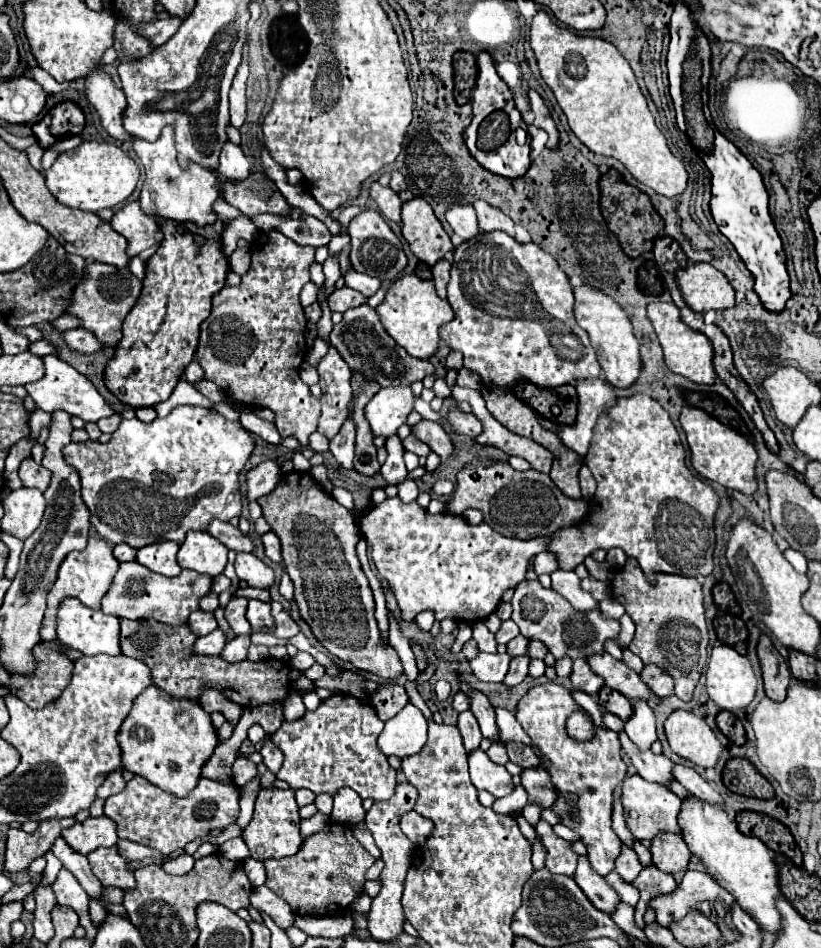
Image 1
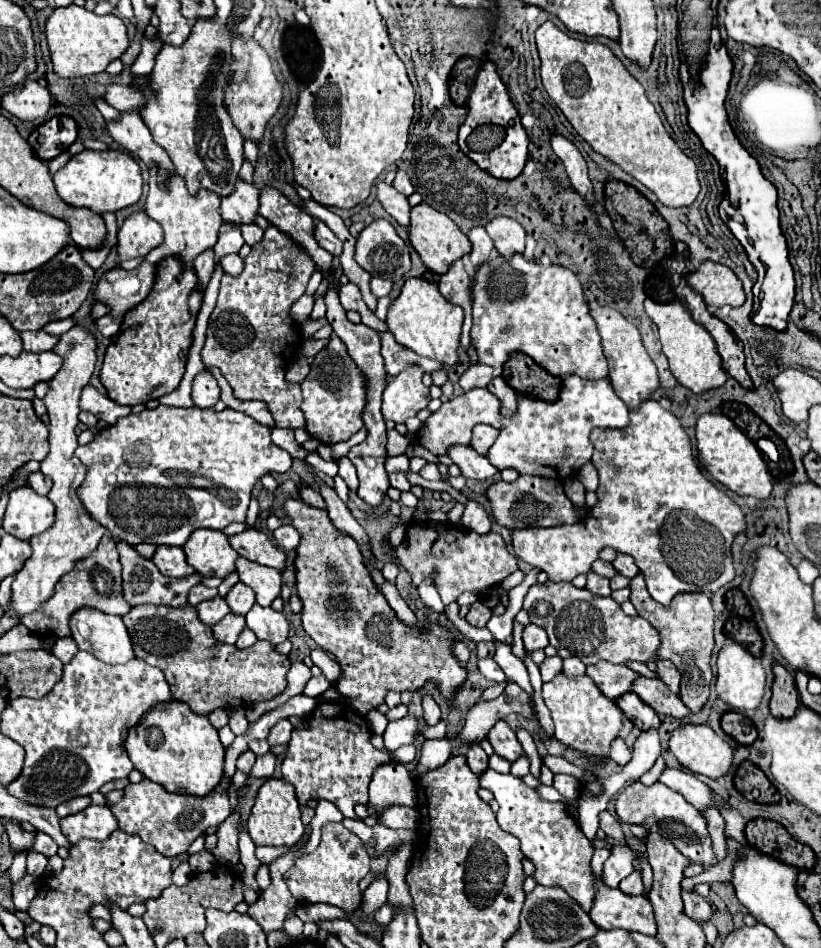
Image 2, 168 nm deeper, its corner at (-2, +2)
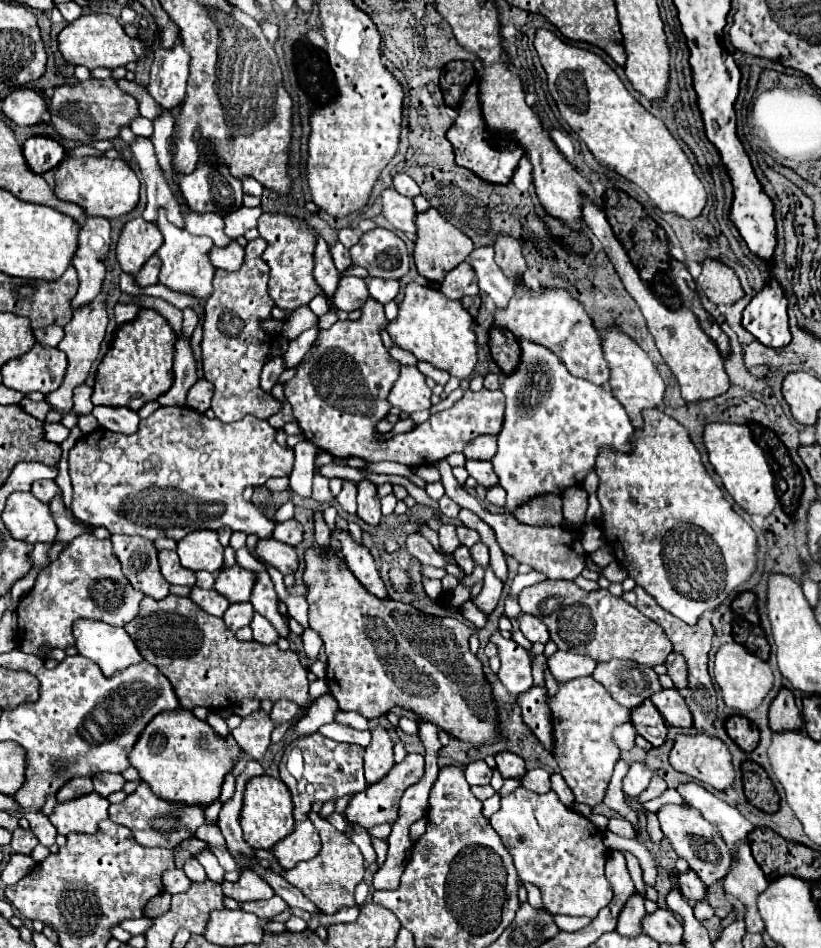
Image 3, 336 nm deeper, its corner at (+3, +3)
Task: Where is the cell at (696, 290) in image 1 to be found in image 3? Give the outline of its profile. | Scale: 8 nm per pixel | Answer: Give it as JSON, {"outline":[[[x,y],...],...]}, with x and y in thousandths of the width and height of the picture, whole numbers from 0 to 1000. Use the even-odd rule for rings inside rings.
{"outline":[[[857,274],[855,289],[850,293],[855,308],[870,321],[894,321],[906,312],[904,300],[892,283],[875,274]]]}

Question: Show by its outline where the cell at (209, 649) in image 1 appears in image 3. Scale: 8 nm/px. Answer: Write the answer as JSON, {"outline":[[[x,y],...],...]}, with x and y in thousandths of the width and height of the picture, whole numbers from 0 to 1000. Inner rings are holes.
{"outline":[[[297,635],[297,637],[280,637],[280,641],[275,643],[273,648],[273,656],[275,660],[287,667],[290,662],[295,660],[302,660],[305,654],[309,650],[309,639],[305,635]]]}

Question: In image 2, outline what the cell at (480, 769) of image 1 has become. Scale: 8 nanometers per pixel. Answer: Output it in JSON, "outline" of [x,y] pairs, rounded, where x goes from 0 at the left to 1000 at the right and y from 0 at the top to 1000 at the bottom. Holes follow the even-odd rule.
{"outline":[[[591,811],[583,820],[586,830],[596,832],[608,847],[605,868],[613,877],[627,881],[635,887],[635,898],[652,910],[652,927],[657,934],[681,934],[686,936],[700,950],[710,955],[713,961],[720,959],[720,950],[725,944],[722,923],[717,917],[722,891],[708,879],[705,870],[698,862],[691,860],[686,847],[669,847],[654,841],[652,832],[642,830],[637,822],[625,820],[622,815],[605,815],[600,811]]]}

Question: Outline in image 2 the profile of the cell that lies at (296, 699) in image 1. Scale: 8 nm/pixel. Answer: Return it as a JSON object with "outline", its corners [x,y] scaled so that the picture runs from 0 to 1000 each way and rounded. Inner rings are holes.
{"outline":[[[390,712],[389,714],[380,714],[375,718],[368,732],[375,735],[385,736],[392,733],[402,725],[403,720],[401,720],[393,712]]]}

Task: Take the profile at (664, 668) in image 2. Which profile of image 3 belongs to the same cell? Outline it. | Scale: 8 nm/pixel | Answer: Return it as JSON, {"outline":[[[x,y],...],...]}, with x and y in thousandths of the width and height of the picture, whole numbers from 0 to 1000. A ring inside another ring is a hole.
{"outline":[[[819,688],[811,696],[811,705],[814,705],[814,713],[821,717],[823,726],[826,728],[833,728],[838,717],[836,717],[836,711],[838,711],[838,703],[836,703],[836,696],[833,692],[826,692],[823,688]]]}

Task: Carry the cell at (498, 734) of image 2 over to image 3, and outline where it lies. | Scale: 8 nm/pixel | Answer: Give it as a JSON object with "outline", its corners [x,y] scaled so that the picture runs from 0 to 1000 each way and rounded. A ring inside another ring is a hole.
{"outline":[[[611,793],[604,797],[604,806],[607,806],[607,814],[611,816],[611,821],[629,821],[636,823],[641,812],[641,806],[636,800],[631,800],[624,793]]]}

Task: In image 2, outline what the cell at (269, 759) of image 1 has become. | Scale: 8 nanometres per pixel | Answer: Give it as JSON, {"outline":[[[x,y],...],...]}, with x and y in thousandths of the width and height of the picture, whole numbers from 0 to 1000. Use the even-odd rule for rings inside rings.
{"outline":[[[342,758],[335,767],[330,767],[328,777],[325,777],[325,784],[330,788],[335,788],[335,786],[350,786],[352,780],[354,780],[354,771],[357,771],[354,761],[352,758]]]}

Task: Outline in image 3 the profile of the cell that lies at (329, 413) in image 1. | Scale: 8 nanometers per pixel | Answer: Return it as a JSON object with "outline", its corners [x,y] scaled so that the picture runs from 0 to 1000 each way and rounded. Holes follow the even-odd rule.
{"outline":[[[448,316],[441,323],[441,335],[438,338],[424,338],[414,335],[404,346],[390,348],[385,361],[380,363],[378,371],[370,376],[370,380],[363,384],[361,395],[356,401],[346,405],[346,418],[358,430],[358,441],[368,451],[368,458],[375,466],[387,470],[390,475],[409,481],[409,483],[426,483],[436,481],[446,487],[485,487],[485,489],[499,489],[499,492],[514,492],[514,489],[531,489],[538,483],[546,483],[553,477],[563,477],[565,470],[587,458],[607,458],[614,443],[614,418],[609,411],[592,411],[585,414],[565,414],[565,420],[558,422],[548,432],[531,435],[519,443],[516,447],[504,449],[497,458],[482,458],[473,464],[463,464],[463,456],[458,454],[458,445],[468,443],[475,435],[473,414],[480,407],[487,386],[482,380],[475,378],[473,367],[465,363],[463,350],[470,346],[473,338],[468,331],[468,323],[458,316]]]}

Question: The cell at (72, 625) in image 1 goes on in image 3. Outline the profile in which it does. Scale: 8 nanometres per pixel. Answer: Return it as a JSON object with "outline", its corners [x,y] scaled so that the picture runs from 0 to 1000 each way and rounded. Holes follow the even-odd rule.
{"outline":[[[95,654],[90,658],[90,673],[95,688],[117,698],[129,713],[175,696],[151,662],[117,654]]]}

